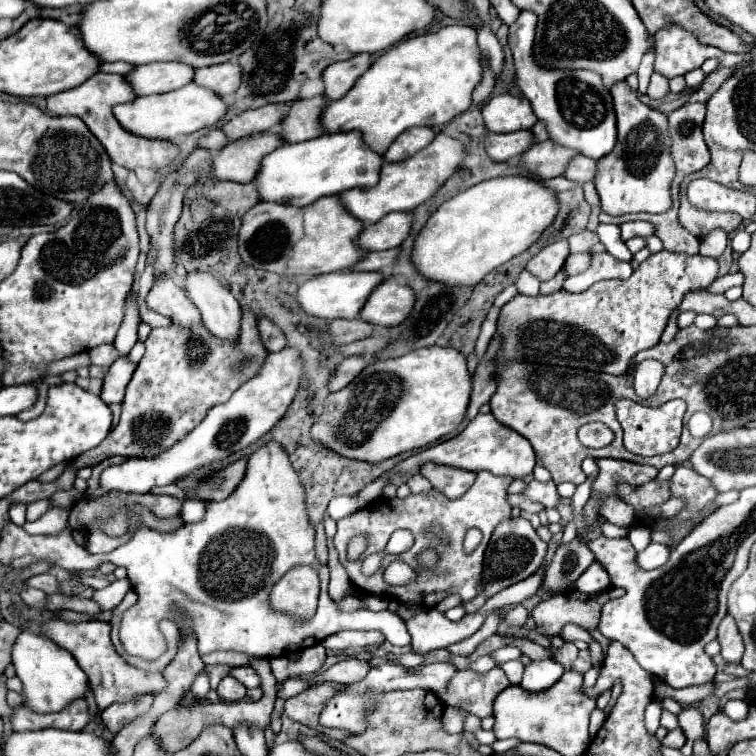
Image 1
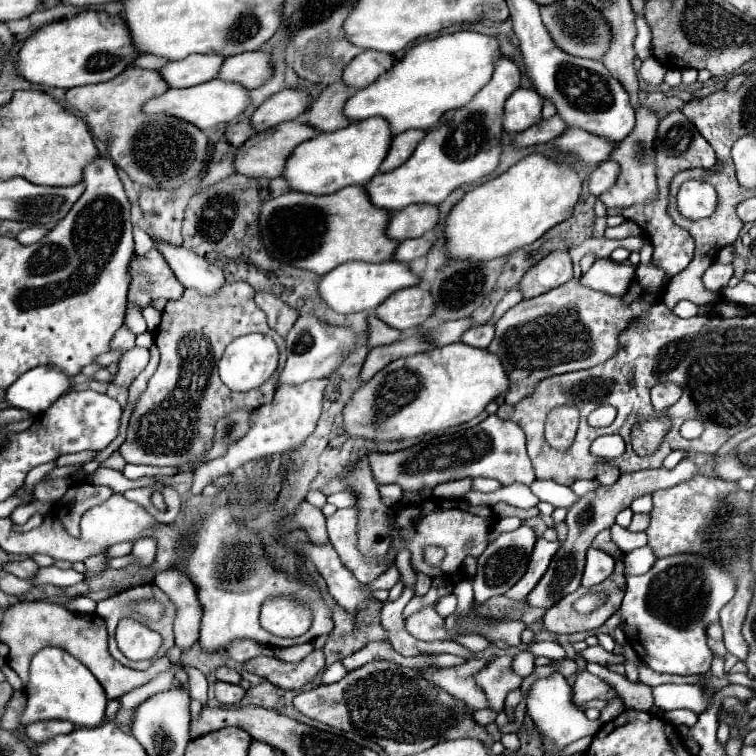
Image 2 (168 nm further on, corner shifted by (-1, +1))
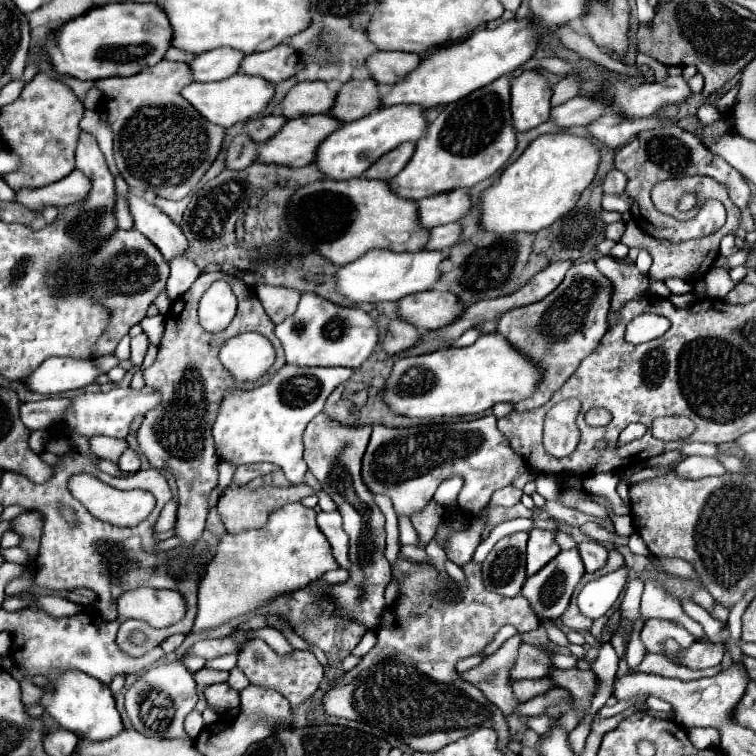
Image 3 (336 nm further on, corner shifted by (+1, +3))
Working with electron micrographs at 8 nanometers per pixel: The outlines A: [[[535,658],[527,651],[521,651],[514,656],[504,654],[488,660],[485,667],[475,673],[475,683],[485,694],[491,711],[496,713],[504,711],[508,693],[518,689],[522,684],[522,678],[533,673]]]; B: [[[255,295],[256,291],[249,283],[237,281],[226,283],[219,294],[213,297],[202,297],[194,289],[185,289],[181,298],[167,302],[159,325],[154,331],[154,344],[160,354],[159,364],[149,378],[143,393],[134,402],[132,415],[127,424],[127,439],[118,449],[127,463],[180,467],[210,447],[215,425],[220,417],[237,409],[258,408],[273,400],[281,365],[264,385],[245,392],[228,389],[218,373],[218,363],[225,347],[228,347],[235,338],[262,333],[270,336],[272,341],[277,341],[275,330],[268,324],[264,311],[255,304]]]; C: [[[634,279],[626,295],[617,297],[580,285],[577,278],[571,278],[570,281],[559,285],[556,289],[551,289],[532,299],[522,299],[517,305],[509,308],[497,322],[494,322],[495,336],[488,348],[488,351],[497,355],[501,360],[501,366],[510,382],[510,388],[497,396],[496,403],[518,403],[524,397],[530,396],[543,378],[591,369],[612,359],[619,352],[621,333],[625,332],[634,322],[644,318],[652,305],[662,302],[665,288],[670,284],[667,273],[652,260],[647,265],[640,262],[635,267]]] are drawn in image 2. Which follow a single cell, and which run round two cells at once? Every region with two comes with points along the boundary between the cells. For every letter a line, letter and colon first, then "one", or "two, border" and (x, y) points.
A: two, border (513, 656), (511, 668), (522, 677)
B: one
C: one

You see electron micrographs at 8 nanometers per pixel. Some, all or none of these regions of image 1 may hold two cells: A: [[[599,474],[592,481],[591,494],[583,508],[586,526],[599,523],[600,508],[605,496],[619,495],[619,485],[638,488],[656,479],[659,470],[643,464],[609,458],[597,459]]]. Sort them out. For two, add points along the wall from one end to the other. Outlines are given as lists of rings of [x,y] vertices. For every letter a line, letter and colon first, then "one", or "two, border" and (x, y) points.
A: one

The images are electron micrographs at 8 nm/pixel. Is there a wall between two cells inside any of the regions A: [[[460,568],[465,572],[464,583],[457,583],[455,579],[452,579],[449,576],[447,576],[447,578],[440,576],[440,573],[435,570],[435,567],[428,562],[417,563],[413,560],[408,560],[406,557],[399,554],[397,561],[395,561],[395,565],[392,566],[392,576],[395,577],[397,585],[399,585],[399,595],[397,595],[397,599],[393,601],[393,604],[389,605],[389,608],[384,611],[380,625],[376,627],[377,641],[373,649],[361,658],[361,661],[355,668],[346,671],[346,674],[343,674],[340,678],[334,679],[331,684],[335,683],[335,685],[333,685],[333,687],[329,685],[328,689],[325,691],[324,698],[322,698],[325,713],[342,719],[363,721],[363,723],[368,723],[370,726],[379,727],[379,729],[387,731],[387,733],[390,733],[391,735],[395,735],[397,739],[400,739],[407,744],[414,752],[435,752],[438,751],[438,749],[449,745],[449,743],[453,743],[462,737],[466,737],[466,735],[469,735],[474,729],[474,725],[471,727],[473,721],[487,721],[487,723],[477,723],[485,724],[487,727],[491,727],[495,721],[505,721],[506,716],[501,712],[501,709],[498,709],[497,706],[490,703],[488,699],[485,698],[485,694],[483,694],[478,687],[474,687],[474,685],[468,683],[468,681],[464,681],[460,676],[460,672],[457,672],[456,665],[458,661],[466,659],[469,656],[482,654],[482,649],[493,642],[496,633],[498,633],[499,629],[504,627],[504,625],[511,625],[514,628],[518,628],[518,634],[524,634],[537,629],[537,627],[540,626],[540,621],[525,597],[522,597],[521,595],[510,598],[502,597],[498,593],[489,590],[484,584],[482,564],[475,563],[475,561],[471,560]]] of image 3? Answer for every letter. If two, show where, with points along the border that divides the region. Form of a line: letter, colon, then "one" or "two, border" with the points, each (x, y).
A: one

